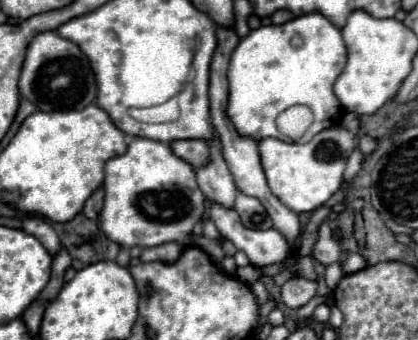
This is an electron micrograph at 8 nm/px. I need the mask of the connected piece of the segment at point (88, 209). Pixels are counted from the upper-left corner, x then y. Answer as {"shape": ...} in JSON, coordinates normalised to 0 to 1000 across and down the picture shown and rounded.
{"shape":[[[237,550],[213,585],[208,585],[208,597],[203,597],[203,609],[199,609],[199,626],[203,626],[203,638],[213,638],[213,644],[232,644],[237,638],[237,626],[242,626],[242,609],[246,609],[246,556]]]}

